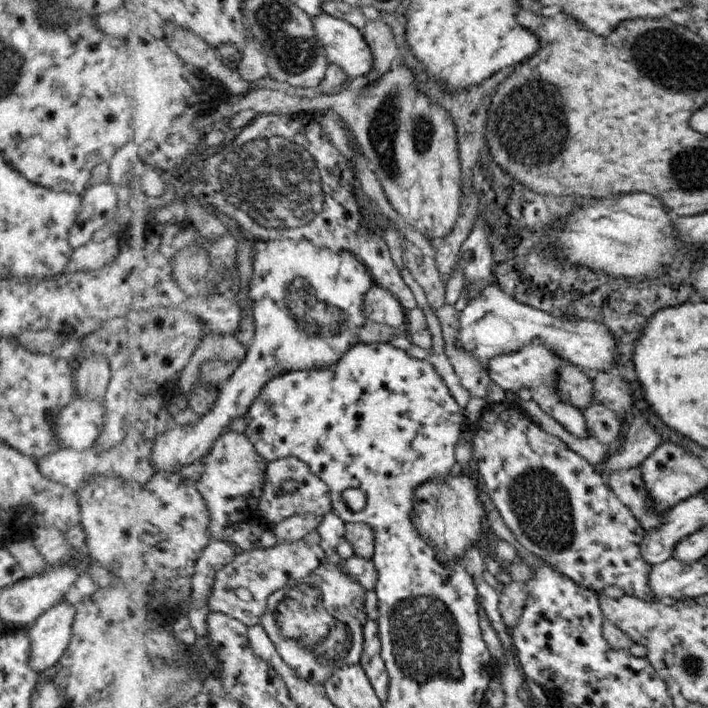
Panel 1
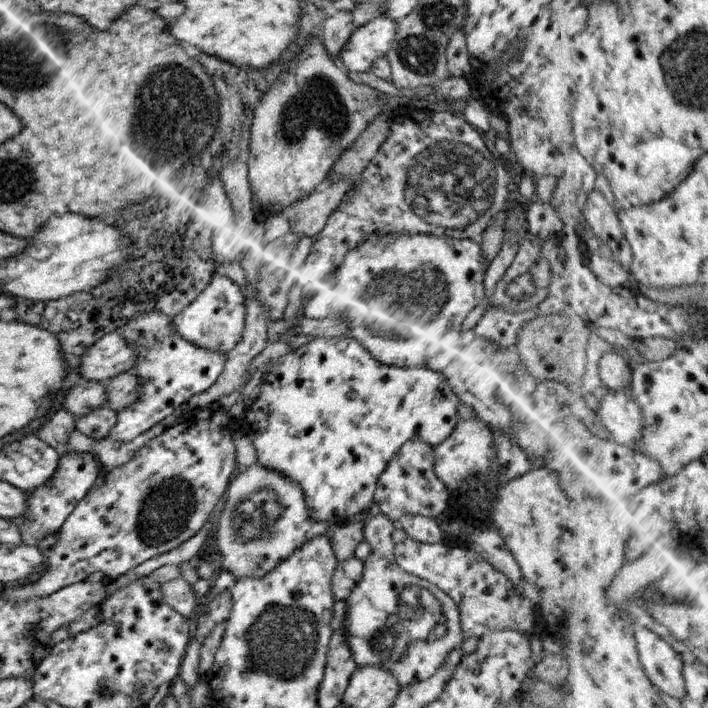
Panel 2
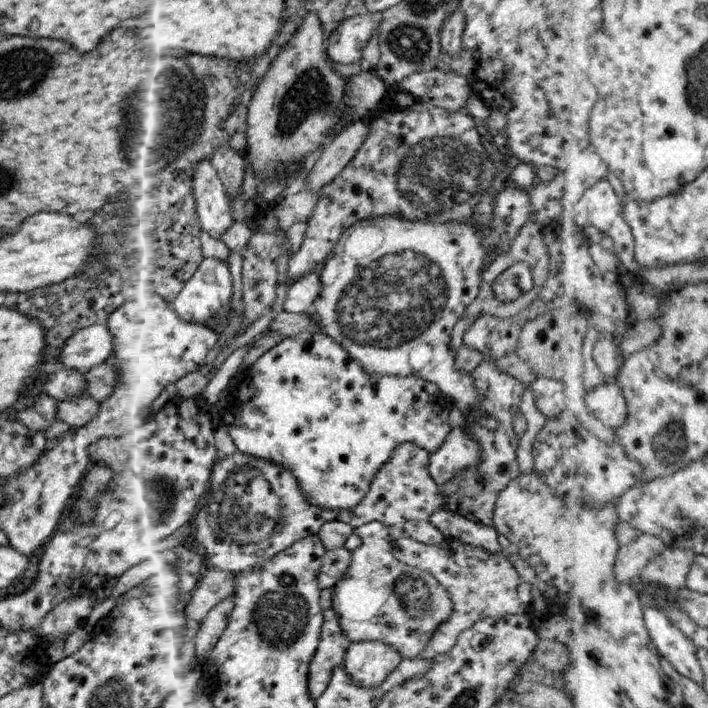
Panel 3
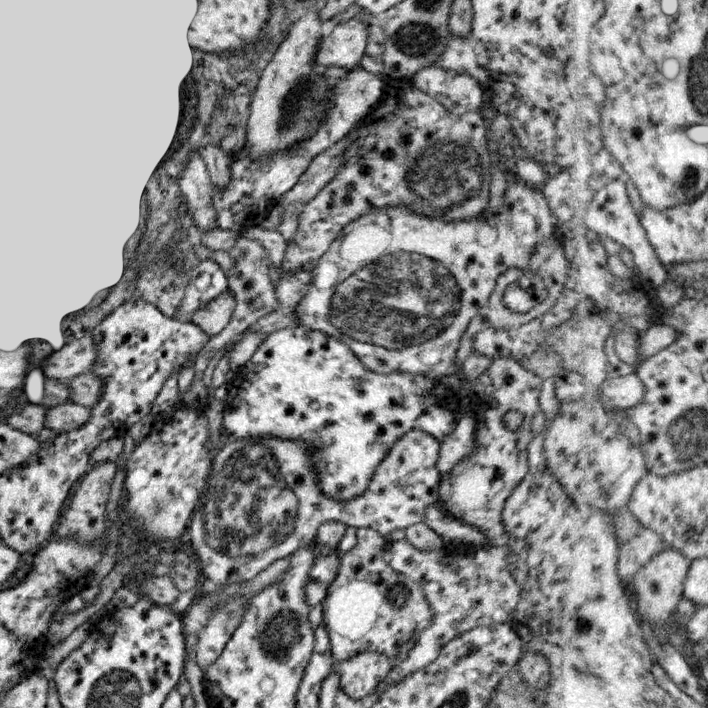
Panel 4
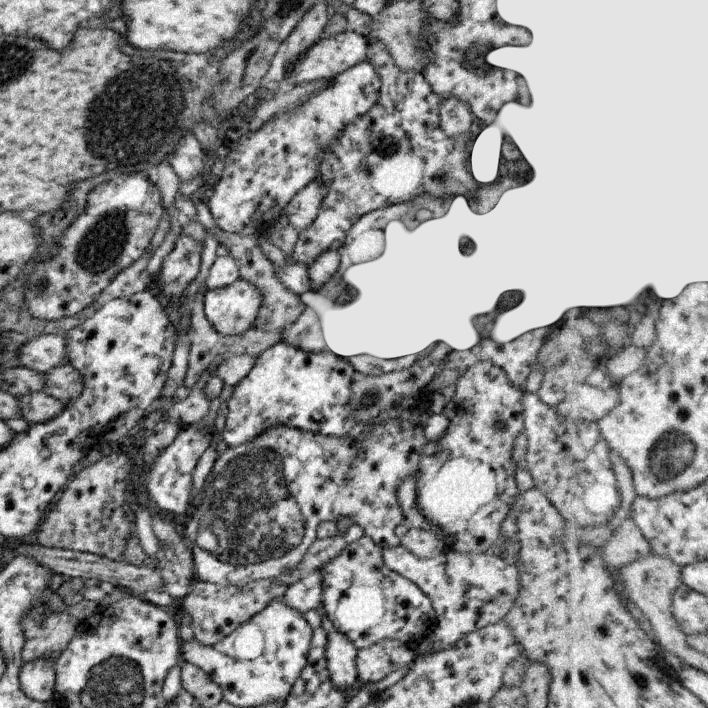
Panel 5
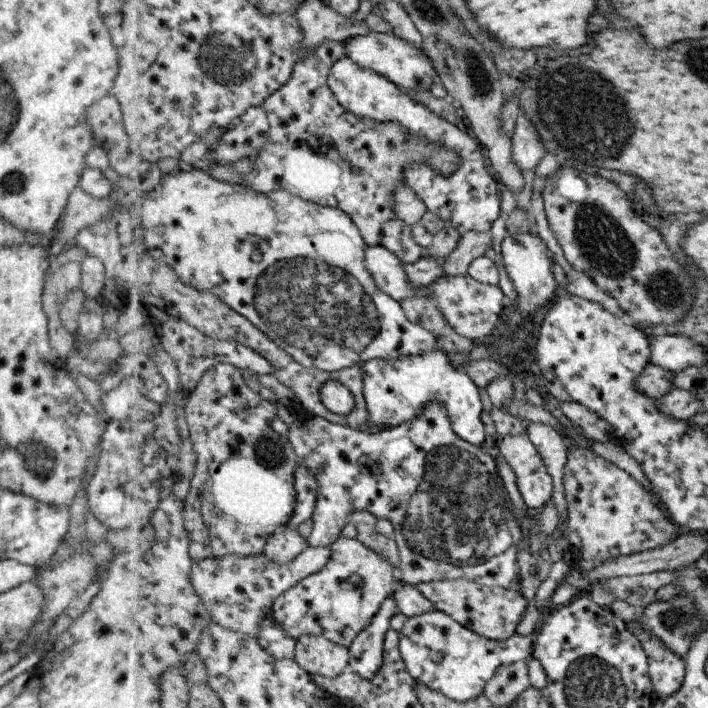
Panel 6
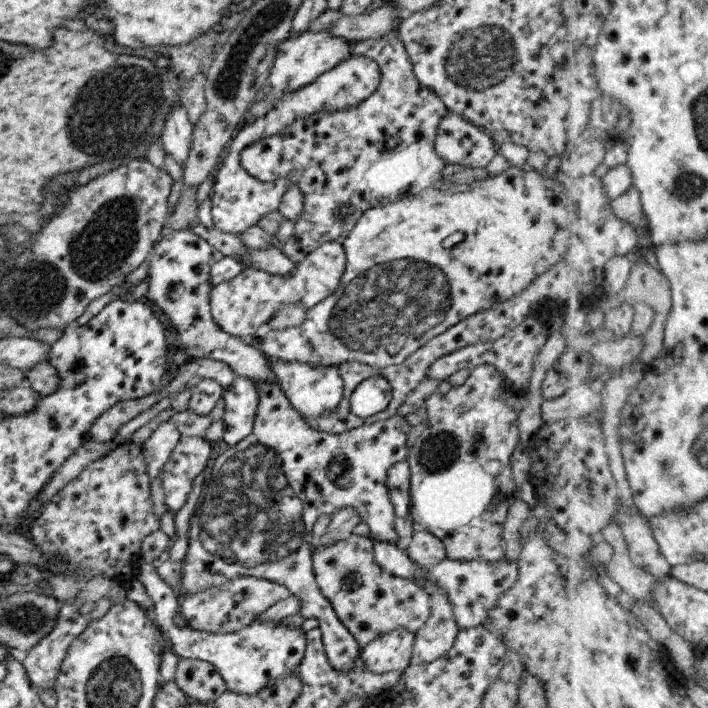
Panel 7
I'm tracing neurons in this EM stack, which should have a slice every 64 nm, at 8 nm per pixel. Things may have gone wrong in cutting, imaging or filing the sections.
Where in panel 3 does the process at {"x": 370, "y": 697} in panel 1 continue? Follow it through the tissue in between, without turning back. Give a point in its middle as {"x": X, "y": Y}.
{"x": 368, "y": 663}

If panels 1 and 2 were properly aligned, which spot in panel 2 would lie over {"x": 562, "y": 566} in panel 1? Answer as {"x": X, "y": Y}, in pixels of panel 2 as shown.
{"x": 144, "y": 561}

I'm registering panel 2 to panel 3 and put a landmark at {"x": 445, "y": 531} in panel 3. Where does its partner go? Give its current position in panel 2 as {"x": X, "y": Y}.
{"x": 446, "y": 531}

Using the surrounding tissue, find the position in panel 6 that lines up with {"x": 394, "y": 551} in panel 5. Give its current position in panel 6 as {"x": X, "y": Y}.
{"x": 313, "y": 551}

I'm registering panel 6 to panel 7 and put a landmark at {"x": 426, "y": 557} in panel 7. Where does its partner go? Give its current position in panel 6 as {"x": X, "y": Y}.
{"x": 281, "y": 557}

